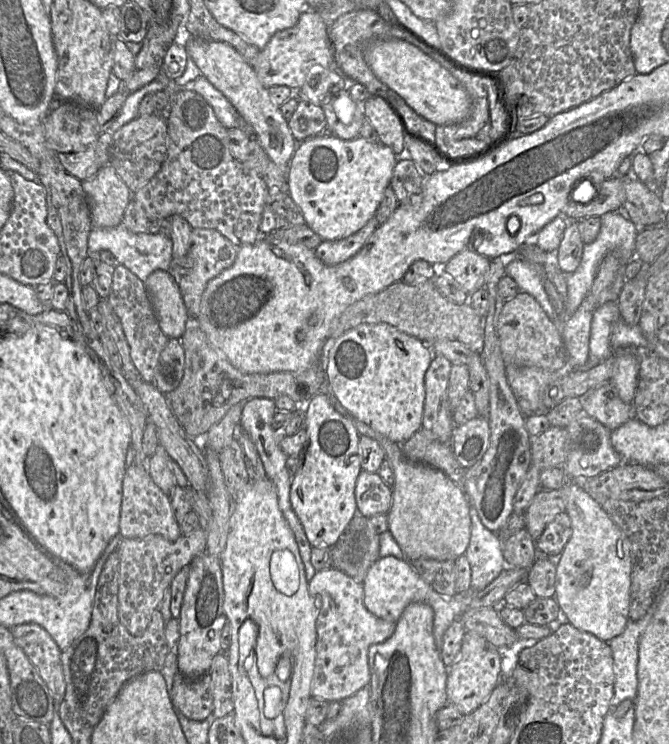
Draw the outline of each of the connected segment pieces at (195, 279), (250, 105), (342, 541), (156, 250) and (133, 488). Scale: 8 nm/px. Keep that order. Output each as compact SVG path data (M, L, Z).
M194 228L191 230L189 249L186 256L193 259L194 266L190 273L177 279L190 320L196 319L200 312L202 295L208 282L232 266L237 252L238 247L215 229Z
M189 38L185 48L201 75L230 101L243 121L252 127L271 161L285 172L288 182L288 167L298 142L291 134L279 106L272 101L268 89L261 84L252 66L225 42Z
M356 512L345 531L331 547L331 565L363 584L369 567L379 557L379 534L374 531L367 517Z
M122 222L111 228L92 227L88 237L88 256L97 257L100 251L108 250L113 254L118 264L124 265L143 282L155 270L169 271L172 247L170 237L161 233L135 234L130 232Z
M132 464L125 469L122 481L119 534L122 538L160 535L169 541L175 541L182 535L179 523L172 513L169 495L166 495L153 482L147 465Z

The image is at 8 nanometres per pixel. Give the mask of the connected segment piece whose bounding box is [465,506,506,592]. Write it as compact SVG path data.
M470 506L471 536L465 551L471 567L471 589L485 589L506 567L502 554L502 539L486 528L475 507Z

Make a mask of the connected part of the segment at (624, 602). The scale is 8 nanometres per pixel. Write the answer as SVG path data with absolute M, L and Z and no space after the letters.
M568 482L561 490L565 512L571 520L572 534L556 558L554 598L565 621L608 642L620 635L629 621L632 574L630 542L579 482Z

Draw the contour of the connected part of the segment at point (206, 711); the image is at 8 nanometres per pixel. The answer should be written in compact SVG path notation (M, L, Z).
M177 671L173 680L171 703L191 720L202 721L213 716L209 672L198 679L188 679Z

